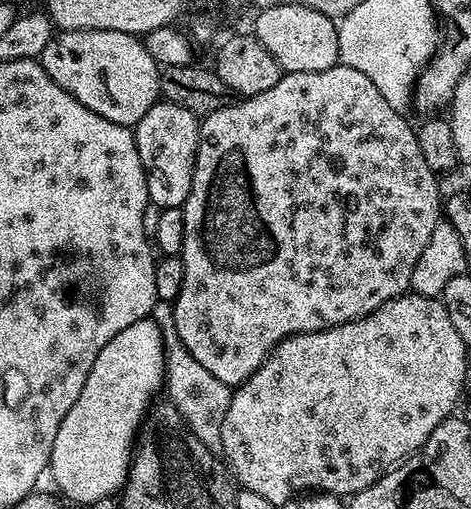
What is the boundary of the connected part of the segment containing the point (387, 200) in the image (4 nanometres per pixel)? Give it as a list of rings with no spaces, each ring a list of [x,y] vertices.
[[[342,63],[329,67],[325,71],[313,71],[312,73],[283,73],[279,82],[273,87],[269,87],[269,91],[261,91],[261,95],[253,95],[252,97],[244,97],[229,103],[225,107],[221,107],[217,111],[206,114],[199,122],[199,146],[197,147],[197,155],[195,156],[195,170],[193,171],[193,187],[189,191],[189,199],[182,207],[183,222],[185,223],[185,239],[183,240],[182,259],[185,267],[185,277],[181,283],[181,293],[177,295],[177,299],[173,302],[175,309],[175,319],[177,333],[180,335],[182,343],[188,349],[190,355],[197,359],[201,366],[210,374],[215,375],[217,379],[230,387],[238,387],[261,367],[261,363],[271,354],[272,349],[287,337],[292,337],[298,333],[316,333],[322,329],[328,329],[334,325],[340,325],[346,321],[352,321],[358,317],[369,315],[373,311],[377,311],[377,307],[381,307],[389,299],[401,297],[411,288],[411,276],[413,275],[413,266],[417,263],[417,259],[421,259],[421,251],[425,251],[425,247],[429,243],[429,235],[433,235],[433,227],[437,227],[437,223],[441,220],[441,197],[439,201],[439,181],[440,178],[429,167],[429,163],[425,163],[425,155],[421,155],[421,147],[417,143],[417,132],[406,121],[404,114],[398,109],[389,107],[389,103],[385,99],[385,95],[381,95],[381,91],[377,91],[377,87],[373,87],[373,79],[361,75],[361,71],[357,71],[353,67]]]

